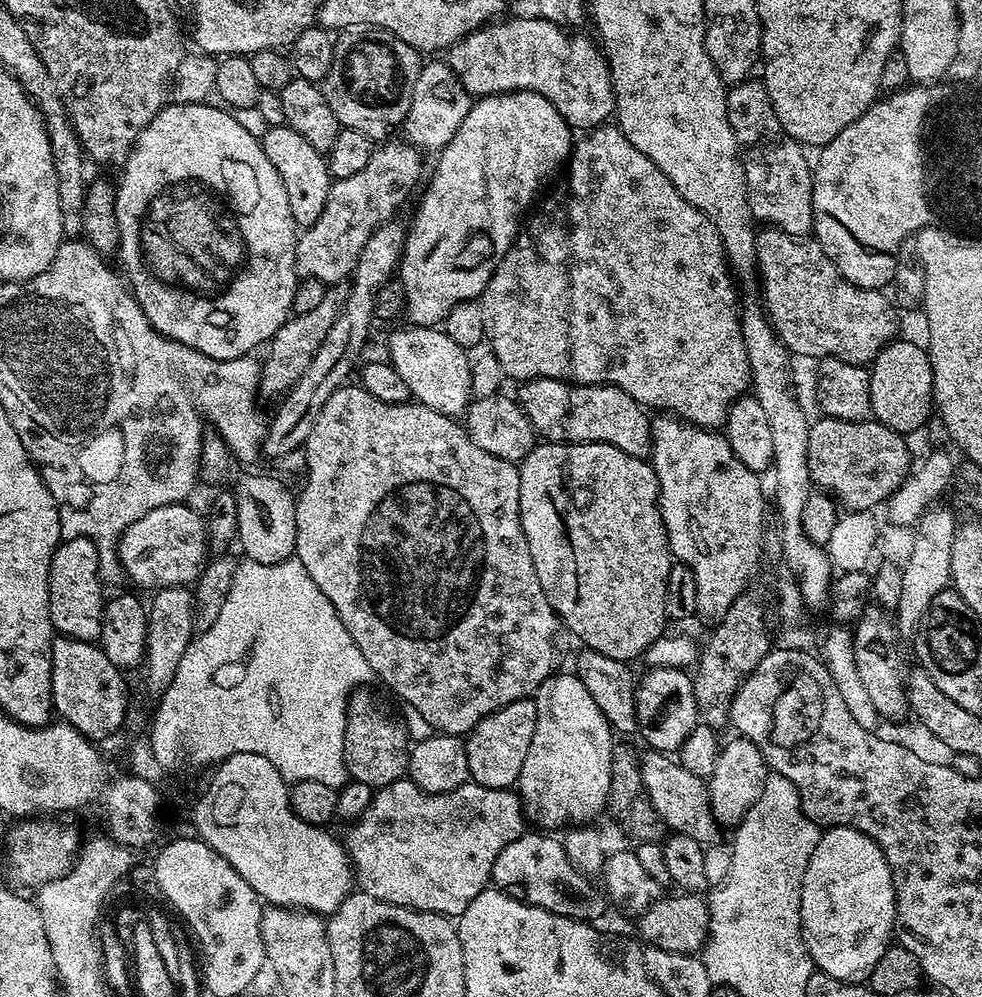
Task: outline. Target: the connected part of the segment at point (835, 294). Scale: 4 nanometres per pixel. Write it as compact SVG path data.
M765 227L756 237L756 263L759 283L764 283L763 307L776 329L776 335L788 347L789 353L867 365L897 335L898 312L893 301L889 297L888 301L881 289L863 288L850 282L837 270L815 239L791 236L777 228Z

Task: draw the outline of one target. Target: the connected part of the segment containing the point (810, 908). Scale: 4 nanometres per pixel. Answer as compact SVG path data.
M853 828L825 829L807 864L800 888L800 928L813 965L839 981L867 981L878 959L890 946L889 938L891 932L893 935L896 921L896 891L893 888L892 871L881 848L868 835Z

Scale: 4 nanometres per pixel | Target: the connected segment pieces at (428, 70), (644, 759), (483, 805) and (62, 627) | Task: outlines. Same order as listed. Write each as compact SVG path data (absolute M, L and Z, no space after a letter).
M432 58L429 62L421 63L418 82L410 98L410 110L406 121L408 128L407 141L417 149L429 148L432 154L439 153L440 149L456 133L460 119L468 113L470 97L468 91L460 84L456 72L449 65L447 59Z
M655 750L644 752L640 756L644 792L664 821L665 827L678 831L675 833L701 846L715 845L719 839L717 836L720 826L712 813L707 783L686 770L667 753Z
M405 778L373 791L370 806L366 806L364 813L347 825L348 833L342 836L342 843L355 883L356 880L360 883L357 884L359 891L388 904L459 918L466 906L470 906L470 902L489 887L498 854L522 835L524 824L524 809L515 791L469 782L449 792L430 794Z
M85 536L61 542L52 556L48 575L48 605L53 629L75 640L99 641L106 603L104 591L96 543Z

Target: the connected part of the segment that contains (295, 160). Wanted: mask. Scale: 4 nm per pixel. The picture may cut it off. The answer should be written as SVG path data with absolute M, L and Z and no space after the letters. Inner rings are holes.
M287 126L269 128L262 137L266 158L278 170L278 178L282 178L282 187L286 189L286 198L290 201L292 223L301 229L314 226L326 206L328 192L332 189L332 175L328 173L328 162L325 153L314 150L298 130Z

